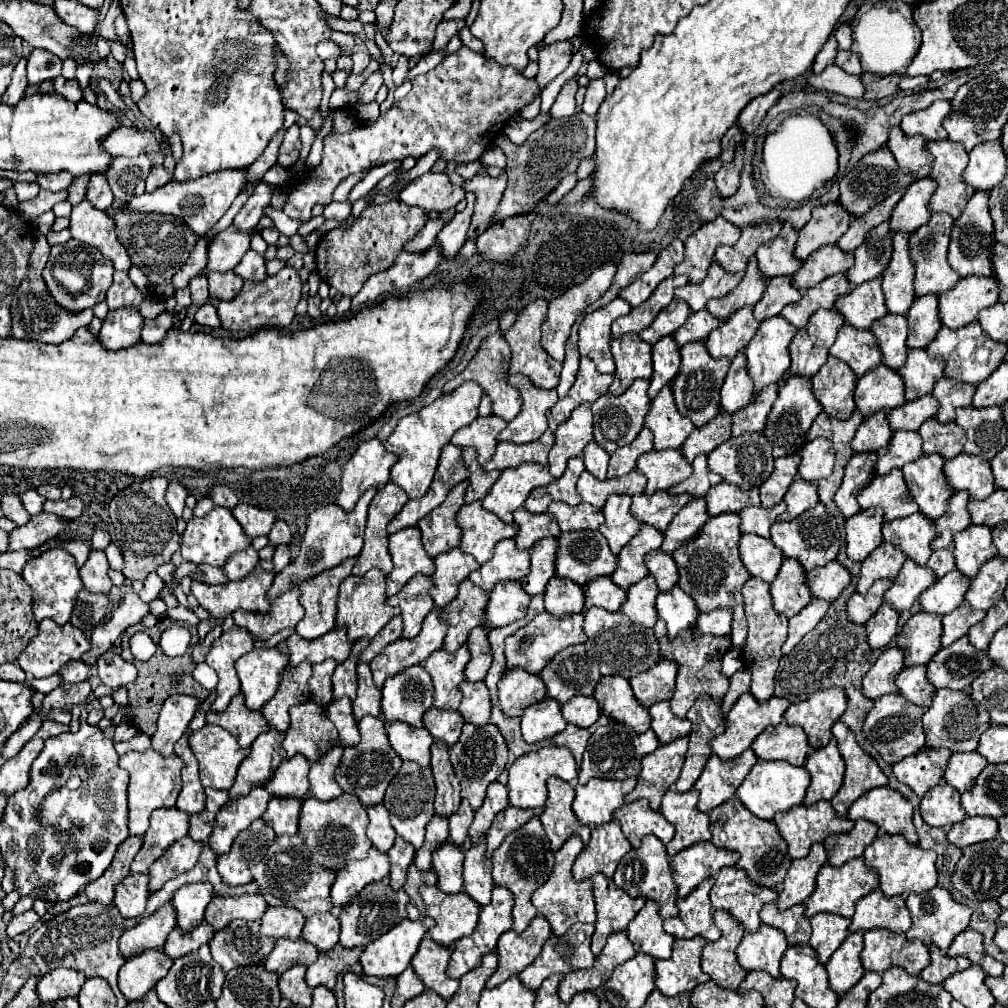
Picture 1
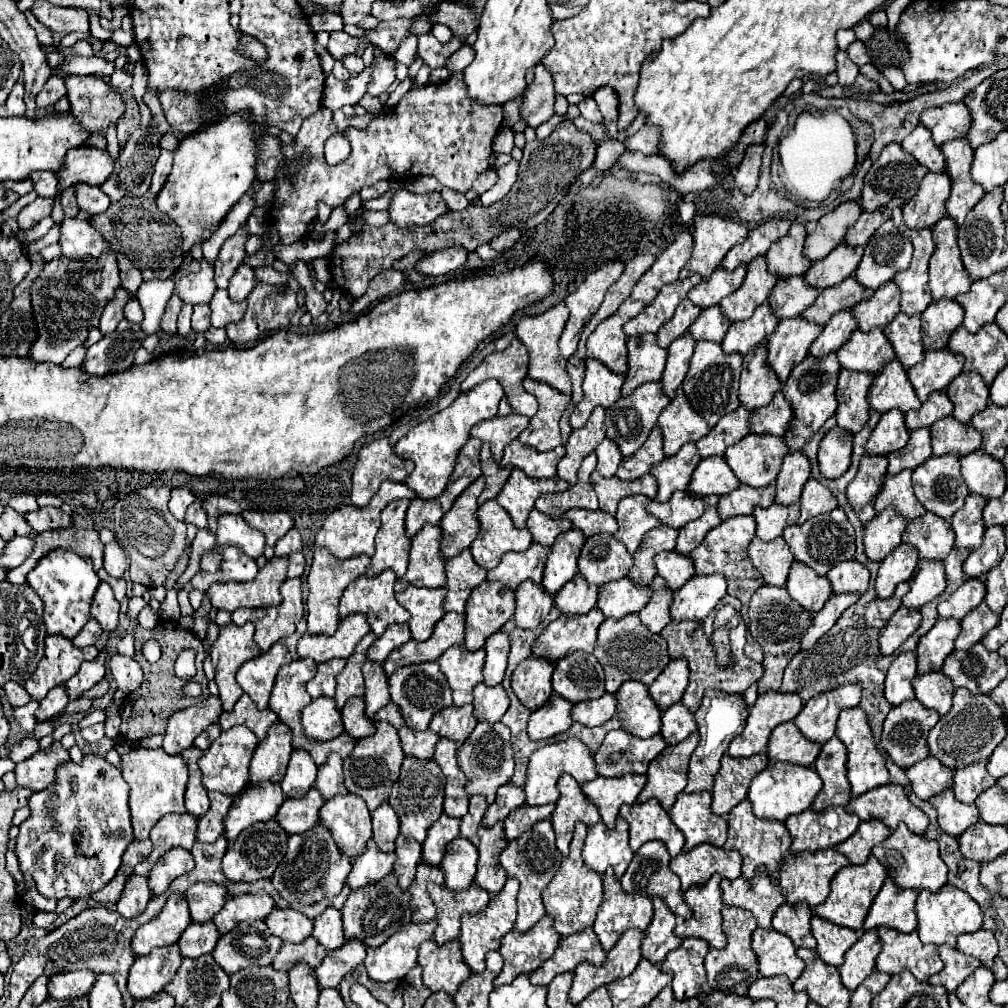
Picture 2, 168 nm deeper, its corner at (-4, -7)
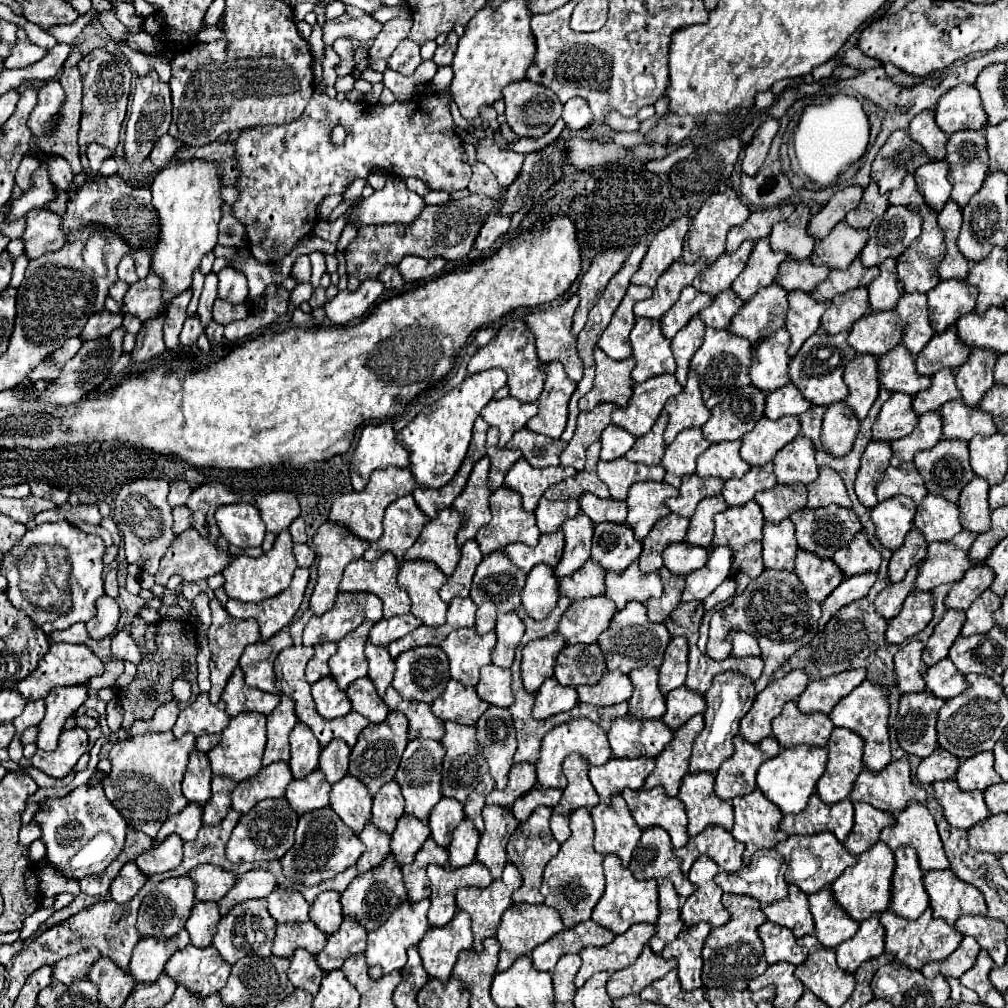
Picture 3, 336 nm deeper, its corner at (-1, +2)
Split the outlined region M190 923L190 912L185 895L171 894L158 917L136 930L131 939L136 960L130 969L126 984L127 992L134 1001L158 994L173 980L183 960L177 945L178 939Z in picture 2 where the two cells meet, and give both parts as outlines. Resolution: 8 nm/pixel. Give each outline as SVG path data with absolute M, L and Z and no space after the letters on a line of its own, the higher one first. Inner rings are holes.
M171 894L158 917L143 924L134 933L131 947L135 956L146 956L155 948L177 944L190 923L185 895Z
M177 944L155 948L146 956L136 957L127 978L127 992L134 1001L158 994L173 980L182 960Z

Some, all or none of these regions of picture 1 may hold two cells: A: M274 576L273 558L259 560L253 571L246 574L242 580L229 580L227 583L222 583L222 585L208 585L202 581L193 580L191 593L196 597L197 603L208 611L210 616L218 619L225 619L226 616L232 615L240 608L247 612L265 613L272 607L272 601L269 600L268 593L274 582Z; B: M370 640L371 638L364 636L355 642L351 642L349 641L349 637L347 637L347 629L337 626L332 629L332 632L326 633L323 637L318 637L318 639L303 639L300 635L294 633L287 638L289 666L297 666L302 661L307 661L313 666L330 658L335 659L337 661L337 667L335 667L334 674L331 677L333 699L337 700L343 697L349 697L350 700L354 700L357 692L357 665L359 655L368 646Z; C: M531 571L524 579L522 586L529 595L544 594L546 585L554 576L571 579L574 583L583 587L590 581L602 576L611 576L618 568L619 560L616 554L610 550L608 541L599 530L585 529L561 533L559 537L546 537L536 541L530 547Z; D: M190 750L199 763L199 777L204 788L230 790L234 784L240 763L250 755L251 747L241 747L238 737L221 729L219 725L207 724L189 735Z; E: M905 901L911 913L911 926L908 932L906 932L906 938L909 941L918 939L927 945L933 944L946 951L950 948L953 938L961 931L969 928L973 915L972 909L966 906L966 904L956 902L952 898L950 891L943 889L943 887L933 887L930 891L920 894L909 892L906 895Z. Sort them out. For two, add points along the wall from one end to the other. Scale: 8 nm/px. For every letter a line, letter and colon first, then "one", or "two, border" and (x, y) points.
A: one
B: two, border (353, 642), (346, 658), (337, 663)
C: two, border (557, 537), (558, 547), (554, 564), (555, 575)
D: one
E: one

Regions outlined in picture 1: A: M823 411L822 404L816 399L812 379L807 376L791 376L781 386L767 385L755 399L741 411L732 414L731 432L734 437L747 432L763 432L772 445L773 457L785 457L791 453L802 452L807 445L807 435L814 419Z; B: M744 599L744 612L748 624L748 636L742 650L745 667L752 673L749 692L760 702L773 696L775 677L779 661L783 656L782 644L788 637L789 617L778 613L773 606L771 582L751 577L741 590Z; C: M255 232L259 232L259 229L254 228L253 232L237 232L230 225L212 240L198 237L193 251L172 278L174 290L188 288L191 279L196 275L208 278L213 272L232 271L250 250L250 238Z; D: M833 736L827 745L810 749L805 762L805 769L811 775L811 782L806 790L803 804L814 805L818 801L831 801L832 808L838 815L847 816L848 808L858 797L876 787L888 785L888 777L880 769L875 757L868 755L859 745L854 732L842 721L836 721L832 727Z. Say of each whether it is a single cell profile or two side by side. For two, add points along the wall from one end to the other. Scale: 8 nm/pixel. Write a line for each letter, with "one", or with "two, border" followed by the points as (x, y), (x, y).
A: two, border (779, 386), (775, 401), (767, 414), (763, 432)
B: one
C: two, border (211, 240), (206, 245), (206, 262), (198, 271), (199, 274)
D: two, border (834, 736), (839, 755), (844, 764), (844, 774), (843, 781), (831, 800)

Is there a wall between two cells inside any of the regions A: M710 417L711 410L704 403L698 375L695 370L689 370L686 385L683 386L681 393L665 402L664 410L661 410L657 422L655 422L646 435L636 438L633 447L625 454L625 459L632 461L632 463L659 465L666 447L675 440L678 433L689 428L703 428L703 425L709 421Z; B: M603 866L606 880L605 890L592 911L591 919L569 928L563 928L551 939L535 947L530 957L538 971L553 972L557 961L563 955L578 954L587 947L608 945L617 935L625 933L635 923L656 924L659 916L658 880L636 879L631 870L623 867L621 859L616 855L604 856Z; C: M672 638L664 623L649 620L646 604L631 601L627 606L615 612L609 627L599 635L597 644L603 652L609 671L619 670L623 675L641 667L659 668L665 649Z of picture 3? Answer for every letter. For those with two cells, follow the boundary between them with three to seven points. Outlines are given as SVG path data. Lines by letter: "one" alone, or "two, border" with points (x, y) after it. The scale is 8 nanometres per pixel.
A: two, border (664, 409), (668, 415), (668, 422), (664, 428), (663, 437), (668, 443)
B: two, border (590, 919), (609, 929), (615, 936)
C: one

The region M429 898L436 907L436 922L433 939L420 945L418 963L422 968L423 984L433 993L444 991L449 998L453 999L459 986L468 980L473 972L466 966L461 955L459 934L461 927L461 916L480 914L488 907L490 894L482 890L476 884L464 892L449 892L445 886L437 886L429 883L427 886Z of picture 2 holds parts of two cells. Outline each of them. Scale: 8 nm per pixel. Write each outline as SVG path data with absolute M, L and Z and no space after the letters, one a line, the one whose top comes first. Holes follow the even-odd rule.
M429 883L429 898L436 907L436 922L433 939L437 944L446 944L459 939L461 916L480 914L488 907L490 894L476 884L464 892L449 892L445 886Z
M434 939L424 942L417 965L422 968L423 984L433 993L444 991L451 999L473 974L462 959L459 939L441 945Z

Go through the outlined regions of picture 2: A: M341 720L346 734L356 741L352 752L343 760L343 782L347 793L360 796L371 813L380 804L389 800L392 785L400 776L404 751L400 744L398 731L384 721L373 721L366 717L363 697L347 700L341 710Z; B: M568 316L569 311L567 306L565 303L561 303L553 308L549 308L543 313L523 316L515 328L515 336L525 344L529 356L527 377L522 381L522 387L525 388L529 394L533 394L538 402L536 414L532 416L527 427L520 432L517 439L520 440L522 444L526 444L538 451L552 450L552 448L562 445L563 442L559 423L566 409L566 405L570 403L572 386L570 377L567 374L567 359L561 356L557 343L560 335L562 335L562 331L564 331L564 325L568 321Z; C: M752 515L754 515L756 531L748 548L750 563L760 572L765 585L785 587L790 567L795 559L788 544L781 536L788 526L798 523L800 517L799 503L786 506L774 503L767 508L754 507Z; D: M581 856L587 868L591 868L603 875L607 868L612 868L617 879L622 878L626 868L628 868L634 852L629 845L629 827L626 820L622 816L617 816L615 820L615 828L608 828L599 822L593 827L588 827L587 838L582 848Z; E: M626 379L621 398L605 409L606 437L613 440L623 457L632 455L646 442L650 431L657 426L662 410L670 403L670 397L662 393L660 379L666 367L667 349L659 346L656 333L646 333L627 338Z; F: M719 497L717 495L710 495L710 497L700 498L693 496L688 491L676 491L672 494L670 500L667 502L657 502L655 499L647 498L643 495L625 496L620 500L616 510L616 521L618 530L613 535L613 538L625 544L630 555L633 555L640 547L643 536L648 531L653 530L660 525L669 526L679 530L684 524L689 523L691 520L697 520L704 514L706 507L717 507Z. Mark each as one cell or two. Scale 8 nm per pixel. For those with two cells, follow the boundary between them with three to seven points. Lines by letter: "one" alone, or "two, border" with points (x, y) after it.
A: two, border (373, 721), (373, 733), (356, 741)
B: two, border (527, 377), (547, 383), (559, 391), (570, 395)
C: two, border (755, 536), (757, 535), (766, 541), (778, 536), (780, 537)
D: one
E: two, border (659, 382), (649, 381), (641, 383), (628, 395), (621, 397)
F: two, border (651, 499), (646, 505), (646, 510), (661, 524)

